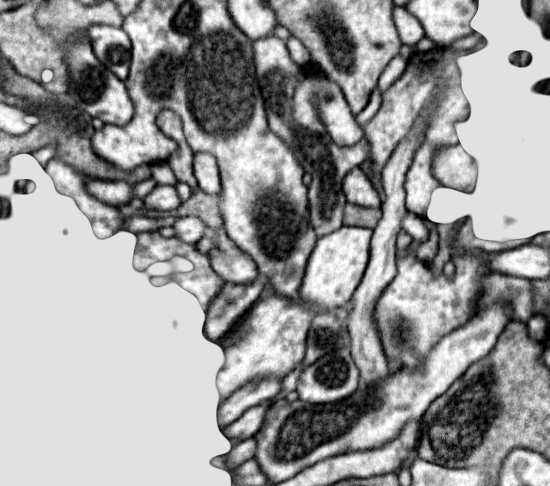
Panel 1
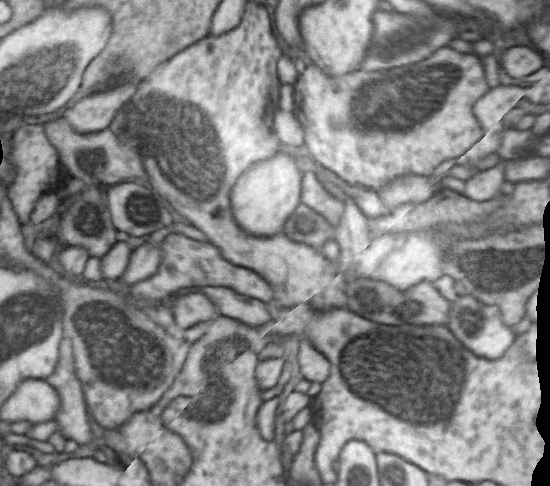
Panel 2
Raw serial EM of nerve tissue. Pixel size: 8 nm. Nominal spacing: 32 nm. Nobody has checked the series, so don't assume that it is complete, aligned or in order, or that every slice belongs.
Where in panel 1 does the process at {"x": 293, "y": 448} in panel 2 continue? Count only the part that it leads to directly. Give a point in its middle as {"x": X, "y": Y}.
{"x": 116, "y": 195}

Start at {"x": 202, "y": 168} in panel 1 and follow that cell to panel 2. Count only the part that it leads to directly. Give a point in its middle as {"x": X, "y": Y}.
{"x": 312, "y": 365}

